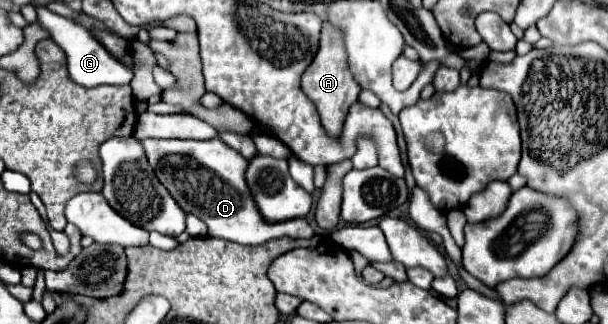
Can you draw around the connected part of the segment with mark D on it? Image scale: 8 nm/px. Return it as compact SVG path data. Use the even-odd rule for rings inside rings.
M220 138L214 140L140 140L150 166L154 168L158 180L168 188L174 200L188 212L206 222L208 234L214 238L230 240L242 246L258 246L272 238L312 238L314 230L304 218L286 220L278 224L268 224L260 216L252 194L246 186L244 172L248 160L236 150L226 146Z

